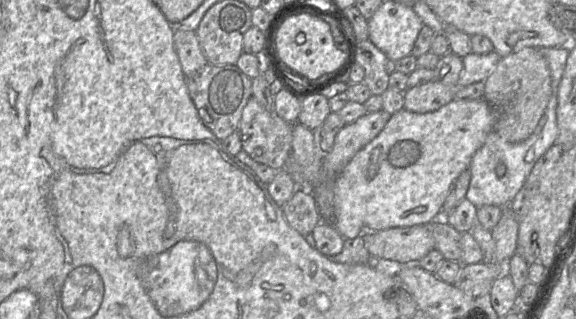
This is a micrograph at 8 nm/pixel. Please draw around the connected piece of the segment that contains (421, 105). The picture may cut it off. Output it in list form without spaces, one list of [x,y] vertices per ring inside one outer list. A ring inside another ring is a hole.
[[[439,81],[407,89],[404,92],[404,108],[419,114],[434,112],[455,99],[455,89]]]

